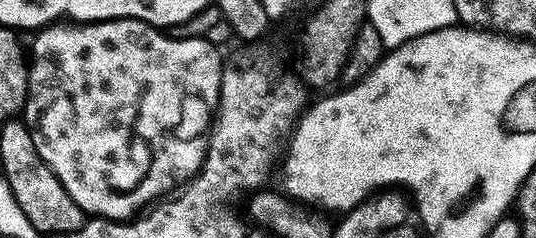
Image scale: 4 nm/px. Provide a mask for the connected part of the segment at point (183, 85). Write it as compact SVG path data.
M130 18L94 22L55 22L44 27L36 36L39 37L36 38L35 45L31 50L29 48L27 102L23 106L21 116L31 132L33 146L37 146L37 154L45 158L53 174L57 174L57 178L63 183L73 202L77 202L77 206L81 206L84 213L95 218L127 222L138 213L135 212L138 208L145 207L150 200L155 200L166 192L174 193L180 186L196 178L197 162L204 159L209 147L207 135L213 128L213 117L219 106L219 91L223 81L225 60L224 57L219 57L220 49L216 45L202 36L178 37L148 24L146 20Z

